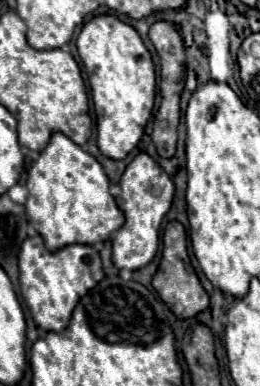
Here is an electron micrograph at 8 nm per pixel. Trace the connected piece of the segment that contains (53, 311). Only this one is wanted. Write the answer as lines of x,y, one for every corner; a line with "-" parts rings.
32,236
22,242
18,268
20,294
30,308
34,322
46,332
62,332
68,326
68,320
78,300
104,278
100,256
88,244
70,244
56,252
50,252
44,248
40,236

